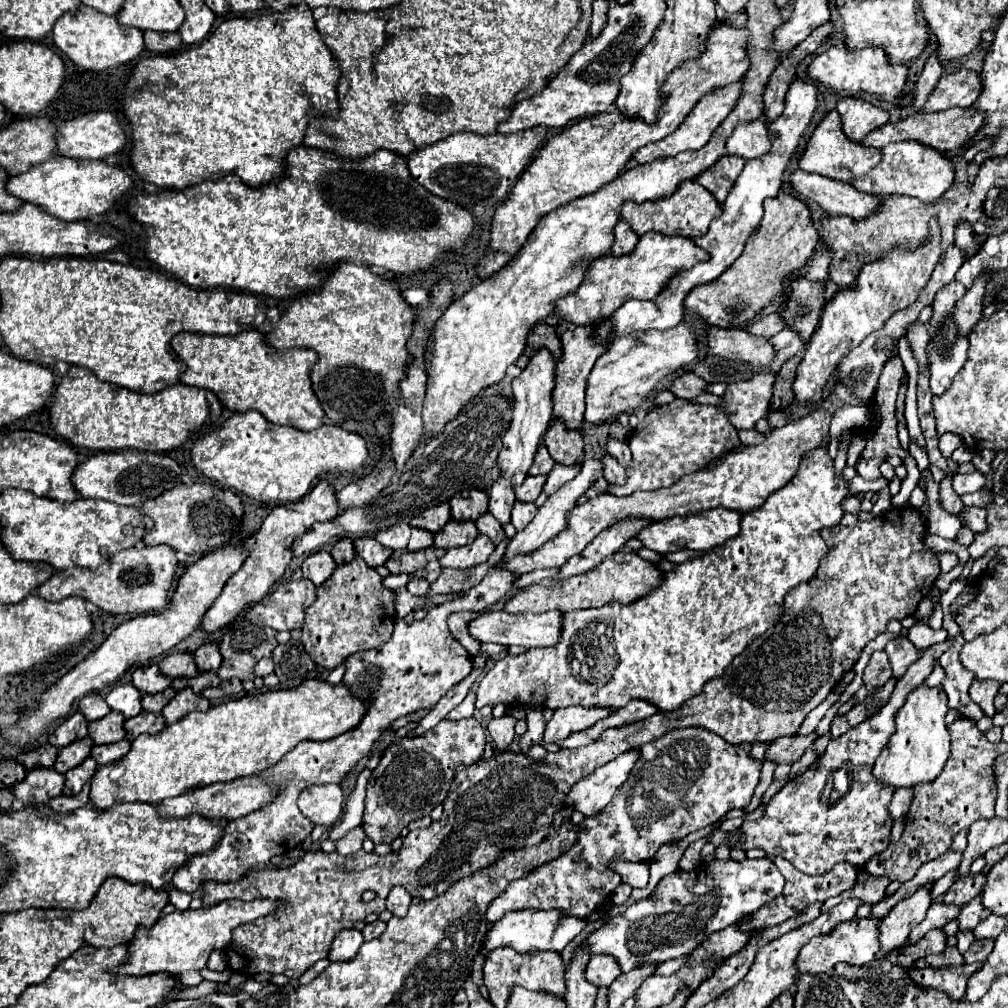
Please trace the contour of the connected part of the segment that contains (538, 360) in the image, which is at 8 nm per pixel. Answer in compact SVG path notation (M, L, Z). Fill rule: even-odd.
M540 350L536 352L536 356L532 356L532 360L528 362L528 366L520 372L520 376L516 376L512 380L512 390L514 390L514 398L516 398L516 406L514 406L514 416L512 416L512 424L508 428L508 432L504 434L504 446L500 450L498 456L498 464L500 464L500 476L508 478L512 482L512 488L516 490L522 480L528 476L528 470L532 466L536 448L544 436L544 432L548 430L550 422L552 422L552 390L554 390L554 358L548 350Z

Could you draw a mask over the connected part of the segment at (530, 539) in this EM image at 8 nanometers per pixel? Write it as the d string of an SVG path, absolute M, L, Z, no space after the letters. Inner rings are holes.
M592 458L592 460L584 460L582 462L582 468L580 468L580 472L578 472L578 476L574 478L574 480L570 480L568 484L564 484L560 490L556 490L554 494L550 494L548 496L548 500L544 502L544 506L538 510L538 514L534 516L534 520L522 530L522 532L518 532L512 540L510 540L510 544L508 544L508 548L506 548L506 552L504 552L504 560L510 560L510 558L514 558L514 556L520 556L520 554L532 554L532 552L536 552L536 548L540 548L542 544L546 544L548 540L552 540L552 536L558 536L562 530L564 530L564 526L568 526L568 512L578 504L578 498L598 480L598 478L602 478L604 474L602 474L602 460L596 460L596 458Z

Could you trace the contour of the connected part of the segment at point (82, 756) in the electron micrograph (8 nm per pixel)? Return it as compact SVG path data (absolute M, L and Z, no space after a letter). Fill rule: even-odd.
M86 736L86 738L76 740L74 744L70 744L66 748L60 748L58 758L56 758L56 764L54 764L54 770L58 770L60 774L66 774L68 770L76 768L78 764L82 764L90 756L92 746L94 746L92 738Z

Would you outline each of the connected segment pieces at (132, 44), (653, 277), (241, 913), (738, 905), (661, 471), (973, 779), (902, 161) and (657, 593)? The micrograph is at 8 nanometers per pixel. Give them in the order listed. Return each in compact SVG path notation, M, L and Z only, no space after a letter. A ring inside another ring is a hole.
M80 6L76 14L62 14L52 30L54 44L80 68L108 70L136 60L144 52L144 32L122 26L114 16L106 16L90 6Z
M648 232L640 236L638 246L632 254L626 256L602 256L588 268L588 274L584 276L582 284L574 294L568 294L556 302L556 310L564 316L566 322L574 326L594 326L596 322L604 322L612 318L612 312L616 312L624 302L630 298L638 300L654 300L660 294L660 288L676 276L676 272L688 270L700 260L708 260L708 252L704 248L696 246L694 240L684 236L662 236L658 232Z
M256 898L250 902L242 900L224 900L220 904L214 904L210 908L198 908L198 910L176 910L168 916L162 916L152 928L138 930L134 940L128 946L128 962L120 968L116 968L116 974L130 974L130 976L144 976L144 974L156 974L156 972L170 972L180 974L188 970L202 970L206 968L208 956L214 950L226 950L228 944L232 944L232 930L240 924L252 922L258 916L272 914L280 904L280 900L268 900L268 898Z
M768 858L760 860L744 860L744 862L734 862L734 860L714 860L712 864L700 864L698 868L690 872L674 872L664 876L652 898L638 900L632 906L628 906L626 912L618 914L612 918L606 926L594 930L582 944L584 950L588 950L590 956L596 954L606 954L612 956L622 972L630 972L632 968L640 968L640 964L660 964L670 958L680 958L696 950L710 934L724 930L742 918L750 916L752 912L760 910L764 904L774 900L784 888L784 876L778 872L776 864L770 862Z
M674 400L652 408L636 426L634 434L628 438L632 450L632 468L628 468L628 480L624 486L610 486L608 492L616 496L626 496L636 490L656 490L670 486L680 480L684 474L706 468L712 460L722 454L742 446L738 430L732 428L728 414L718 406L694 404L690 400ZM638 432L638 434L636 434Z
M970 718L956 720L948 726L948 730L952 738L952 756L944 772L936 780L918 784L914 788L914 800L910 814L906 816L902 838L864 864L868 874L884 876L892 882L906 882L914 878L922 864L942 856L960 830L970 828L970 824L980 818L990 820L994 816L994 804L998 796L994 760L1000 756L1000 742L990 742Z
M896 142L884 146L880 152L882 152L880 164L866 176L852 180L852 184L858 190L876 192L882 198L890 194L902 194L902 196L914 196L922 202L936 202L952 186L954 180L952 158L940 150L928 148L928 144Z
M818 448L818 450L810 450L804 454L800 468L796 472L796 476L792 478L790 484L786 484L784 488L780 488L778 492L770 494L768 500L764 502L764 506L744 514L742 518L742 530L734 540L728 540L726 544L706 552L704 558L696 558L684 564L678 564L676 570L666 572L664 574L664 582L660 584L660 588L656 588L652 594L628 604L628 606L620 606L618 602L610 602L602 608L590 608L590 610L574 610L574 612L566 612L564 614L564 630L562 630L562 638L556 646L552 648L532 648L526 650L524 654L506 654L502 660L498 660L488 674L482 678L482 682L478 684L477 698L475 707L480 710L482 706L490 704L496 706L498 702L504 706L512 706L514 702L518 706L524 704L532 704L532 706L540 706L540 708L550 708L550 710L558 710L558 708L566 708L566 706L584 706L584 708L624 708L630 700L638 698L638 700L646 700L650 704L654 704L660 712L674 712L676 708L680 708L686 700L690 700L692 696L698 696L702 692L702 686L716 678L722 676L722 672L726 670L726 666L744 652L744 648L750 644L750 640L756 640L762 636L762 632L766 632L768 628L772 628L774 624L780 622L780 616L784 614L784 596L790 592L790 588L796 588L798 584L812 580L812 576L816 574L820 560L826 556L828 548L824 544L824 540L820 538L820 528L832 528L836 524L840 524L840 518L844 516L842 512L842 498L848 494L848 482L844 478L836 478L834 476L834 462L828 456L826 448Z

